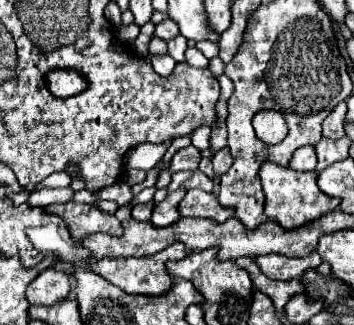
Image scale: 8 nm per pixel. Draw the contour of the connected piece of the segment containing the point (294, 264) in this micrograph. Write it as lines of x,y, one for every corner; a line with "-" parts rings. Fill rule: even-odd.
312,252
308,258
288,258
282,254
256,256
256,264
260,266
260,270
274,280
292,280
302,276
306,270
310,268
318,268
320,266
320,256
316,252

